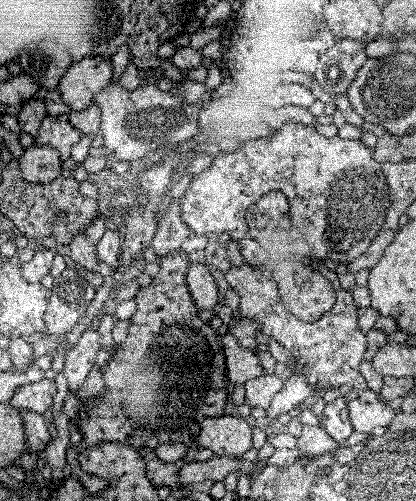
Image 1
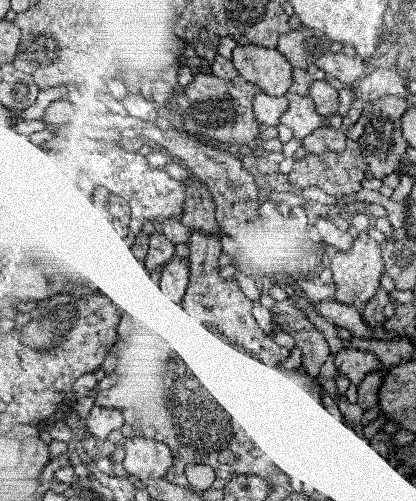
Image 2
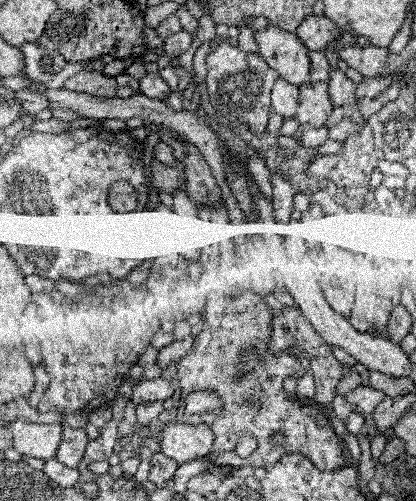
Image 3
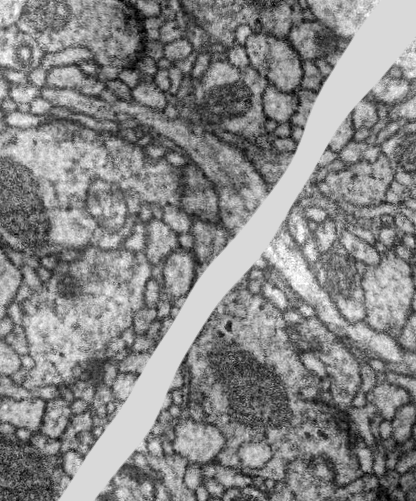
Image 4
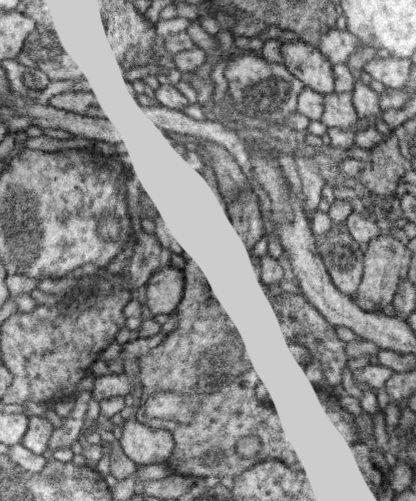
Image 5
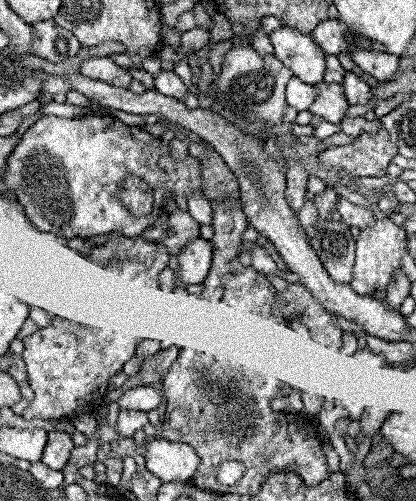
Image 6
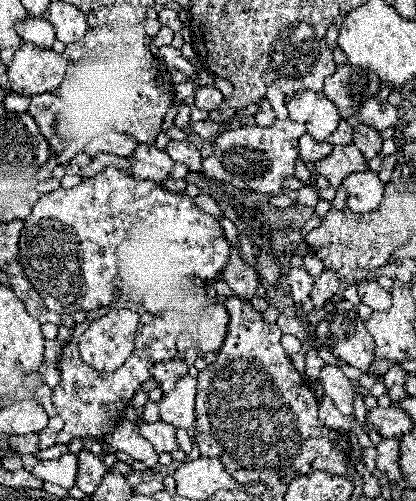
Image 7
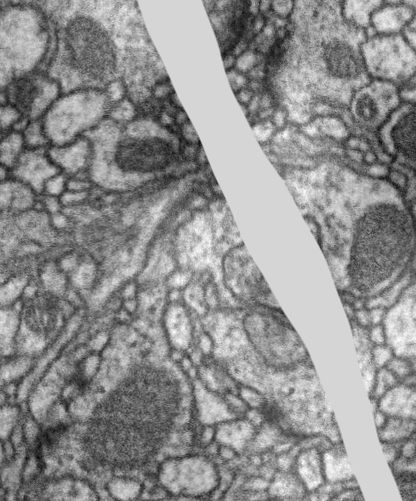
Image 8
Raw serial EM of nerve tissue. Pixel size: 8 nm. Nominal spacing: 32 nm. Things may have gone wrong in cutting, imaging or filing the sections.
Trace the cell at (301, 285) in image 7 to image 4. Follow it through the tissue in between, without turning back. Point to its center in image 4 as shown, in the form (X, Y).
(298, 227)

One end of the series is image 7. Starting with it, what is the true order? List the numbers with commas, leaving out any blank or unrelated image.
7, 1, 8, 2, 4, 6, 3, 5

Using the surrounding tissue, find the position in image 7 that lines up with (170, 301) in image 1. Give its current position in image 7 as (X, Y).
(244, 338)

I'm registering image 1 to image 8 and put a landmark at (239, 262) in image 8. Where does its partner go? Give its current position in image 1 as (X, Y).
(264, 213)

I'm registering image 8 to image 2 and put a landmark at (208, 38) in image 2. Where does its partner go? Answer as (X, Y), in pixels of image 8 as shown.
(135, 79)

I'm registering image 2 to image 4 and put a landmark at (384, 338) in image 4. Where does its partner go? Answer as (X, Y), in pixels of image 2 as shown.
(349, 309)

